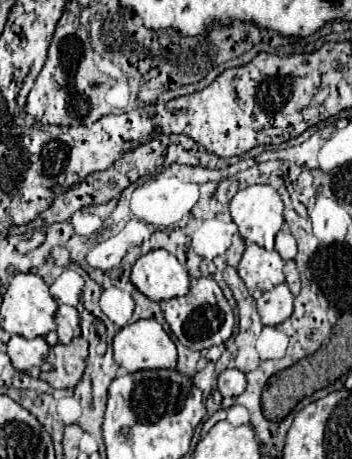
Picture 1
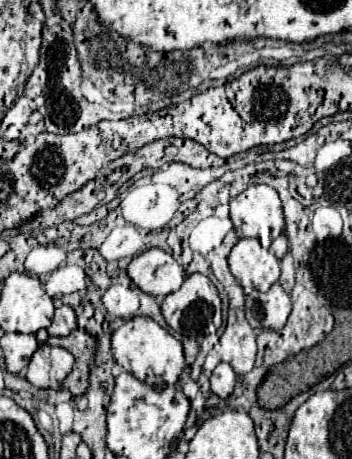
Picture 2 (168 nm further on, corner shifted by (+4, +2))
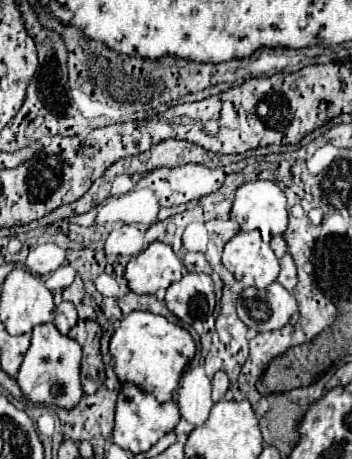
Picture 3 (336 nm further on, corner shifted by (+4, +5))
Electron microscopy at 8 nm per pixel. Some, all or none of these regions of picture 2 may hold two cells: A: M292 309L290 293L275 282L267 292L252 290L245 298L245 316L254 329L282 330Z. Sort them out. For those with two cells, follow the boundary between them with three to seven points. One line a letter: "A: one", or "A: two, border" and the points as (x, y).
A: one

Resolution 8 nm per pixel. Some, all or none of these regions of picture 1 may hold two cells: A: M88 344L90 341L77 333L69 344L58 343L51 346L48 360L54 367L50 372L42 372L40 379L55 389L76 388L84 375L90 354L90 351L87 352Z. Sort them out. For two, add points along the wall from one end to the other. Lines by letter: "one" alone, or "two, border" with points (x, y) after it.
A: one

